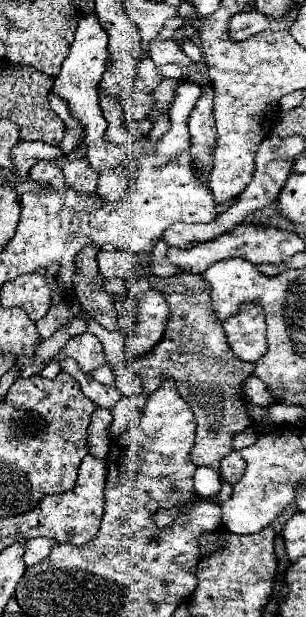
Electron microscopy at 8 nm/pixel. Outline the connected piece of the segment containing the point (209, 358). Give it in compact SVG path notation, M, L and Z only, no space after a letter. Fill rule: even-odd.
M182 274L170 278L148 278L150 286L160 292L170 304L170 320L162 344L150 354L132 362L134 374L142 380L142 392L130 398L130 404L142 414L144 402L154 388L158 388L158 374L170 374L180 390L182 400L188 402L196 416L196 444L190 452L190 460L196 466L208 466L220 472L220 460L232 452L232 438L250 426L246 416L244 382L254 374L254 364L234 358L228 348L222 322L216 318L210 304L210 284L200 274Z

